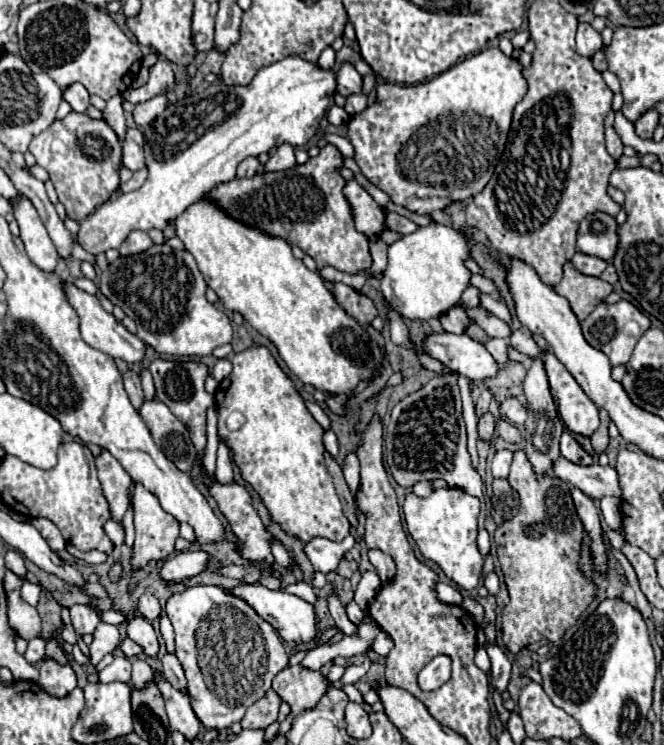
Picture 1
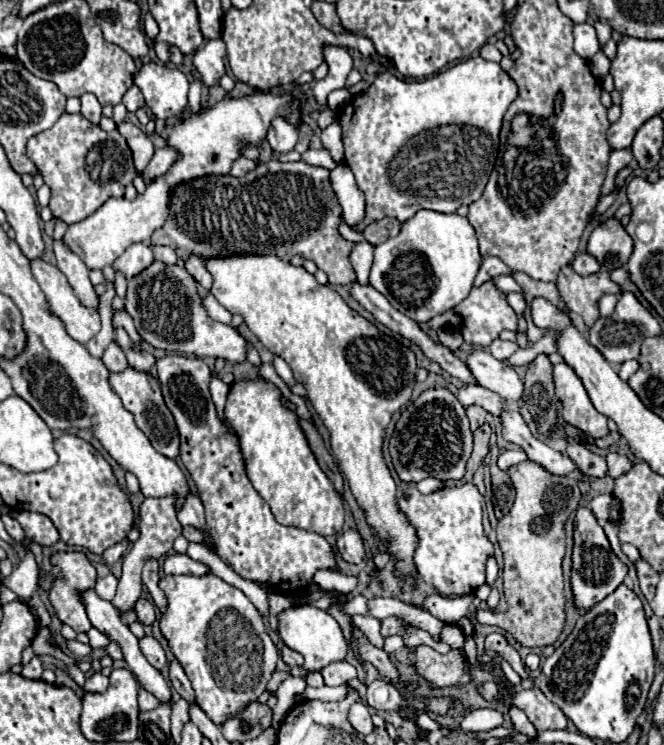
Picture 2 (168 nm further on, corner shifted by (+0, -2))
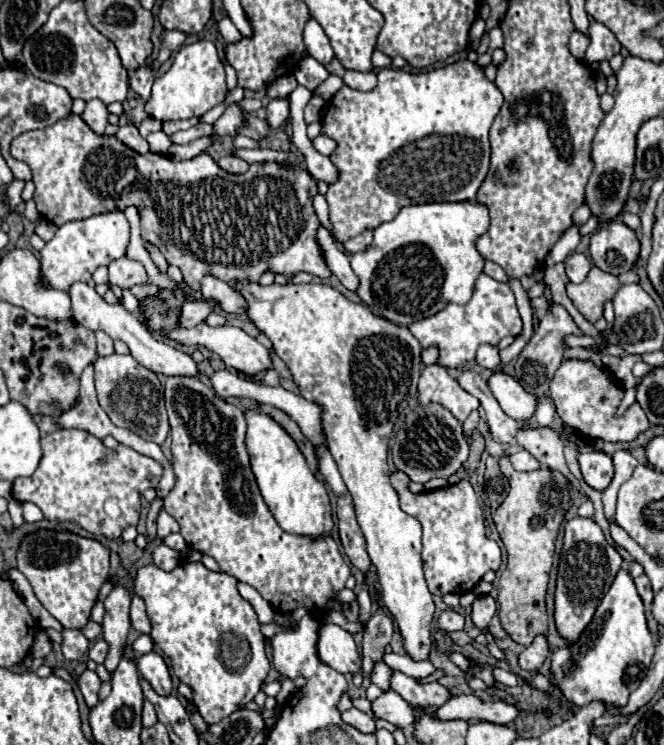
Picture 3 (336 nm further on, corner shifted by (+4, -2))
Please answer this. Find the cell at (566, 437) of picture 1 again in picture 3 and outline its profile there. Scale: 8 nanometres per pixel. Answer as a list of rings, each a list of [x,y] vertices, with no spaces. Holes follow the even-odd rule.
[[[596,450],[582,452],[578,456],[578,464],[588,486],[596,490],[604,490],[612,482],[614,468],[612,468],[612,458],[608,454]]]

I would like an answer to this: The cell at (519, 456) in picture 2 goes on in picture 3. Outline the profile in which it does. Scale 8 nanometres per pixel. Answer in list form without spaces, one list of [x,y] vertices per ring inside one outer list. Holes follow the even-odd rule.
[[[518,450],[518,452],[510,454],[508,458],[510,458],[512,466],[514,466],[516,470],[520,470],[520,472],[530,472],[530,470],[538,470],[538,468],[540,468],[538,460],[536,460],[530,452],[526,452],[526,450]]]

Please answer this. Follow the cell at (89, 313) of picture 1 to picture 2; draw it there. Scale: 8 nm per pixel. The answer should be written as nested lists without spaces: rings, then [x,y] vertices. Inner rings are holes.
[[[42,258],[30,260],[30,270],[46,296],[48,312],[62,320],[66,332],[80,344],[94,338],[100,330],[98,312],[80,304],[74,290],[66,282],[66,276],[54,264],[44,262]]]

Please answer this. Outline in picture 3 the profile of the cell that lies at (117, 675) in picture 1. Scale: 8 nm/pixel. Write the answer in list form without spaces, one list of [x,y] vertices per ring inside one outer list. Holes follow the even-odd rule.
[[[86,670],[86,672],[78,678],[78,686],[80,686],[80,692],[82,692],[86,704],[92,708],[92,706],[98,702],[98,692],[100,692],[102,680],[98,678],[96,672]]]

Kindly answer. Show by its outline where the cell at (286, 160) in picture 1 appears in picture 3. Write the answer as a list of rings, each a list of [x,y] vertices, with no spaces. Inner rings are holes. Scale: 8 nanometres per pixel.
[[[278,98],[278,100],[270,100],[270,104],[266,106],[266,122],[270,126],[270,130],[280,128],[286,120],[288,120],[288,100]]]

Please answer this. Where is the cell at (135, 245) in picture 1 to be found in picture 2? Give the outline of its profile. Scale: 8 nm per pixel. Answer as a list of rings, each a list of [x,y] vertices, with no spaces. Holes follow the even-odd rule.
[[[132,244],[112,266],[116,272],[126,276],[126,280],[130,280],[132,276],[144,272],[144,268],[148,268],[148,264],[152,262],[154,262],[152,250],[146,244]]]

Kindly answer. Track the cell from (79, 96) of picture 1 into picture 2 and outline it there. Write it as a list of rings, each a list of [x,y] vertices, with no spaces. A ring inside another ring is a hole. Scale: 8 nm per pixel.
[[[84,94],[80,100],[82,100],[82,116],[88,118],[92,124],[98,124],[102,118],[102,106],[96,100],[96,96]]]

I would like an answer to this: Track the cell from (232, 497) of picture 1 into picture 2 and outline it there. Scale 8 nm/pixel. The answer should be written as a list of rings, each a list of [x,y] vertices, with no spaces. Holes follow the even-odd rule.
[[[164,356],[156,362],[158,366],[158,380],[162,386],[162,394],[166,400],[166,406],[170,408],[178,432],[180,432],[180,458],[182,464],[186,466],[186,470],[190,472],[194,484],[196,484],[196,492],[202,500],[204,506],[204,514],[206,514],[206,532],[194,528],[194,526],[184,526],[182,528],[182,536],[188,542],[198,542],[198,544],[206,544],[206,536],[212,538],[212,552],[218,554],[238,576],[250,580],[250,582],[268,582],[272,588],[290,594],[294,598],[302,598],[306,594],[306,590],[314,584],[314,574],[318,570],[332,570],[338,572],[336,566],[336,558],[334,558],[334,550],[328,544],[328,540],[316,532],[308,532],[308,530],[300,530],[300,528],[288,528],[282,526],[274,520],[270,506],[266,504],[266,500],[254,490],[252,482],[246,476],[244,470],[244,460],[242,460],[242,452],[240,452],[240,442],[238,436],[232,434],[228,430],[228,426],[218,418],[216,406],[212,402],[210,390],[208,390],[208,382],[210,382],[210,368],[206,366],[204,360],[200,358],[190,358],[190,356]]]

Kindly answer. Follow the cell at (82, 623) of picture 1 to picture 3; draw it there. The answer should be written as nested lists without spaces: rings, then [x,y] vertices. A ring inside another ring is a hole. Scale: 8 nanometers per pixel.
[[[38,530],[22,540],[18,550],[18,570],[30,580],[36,598],[64,626],[84,628],[90,620],[90,610],[98,598],[100,586],[108,576],[110,552],[96,540],[82,538],[70,532]]]

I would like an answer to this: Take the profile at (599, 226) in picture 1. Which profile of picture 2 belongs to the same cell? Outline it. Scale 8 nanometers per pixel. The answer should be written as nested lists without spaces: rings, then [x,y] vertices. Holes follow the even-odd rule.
[[[616,218],[598,222],[588,240],[588,254],[592,254],[602,270],[616,270],[628,264],[632,254],[632,238]]]

